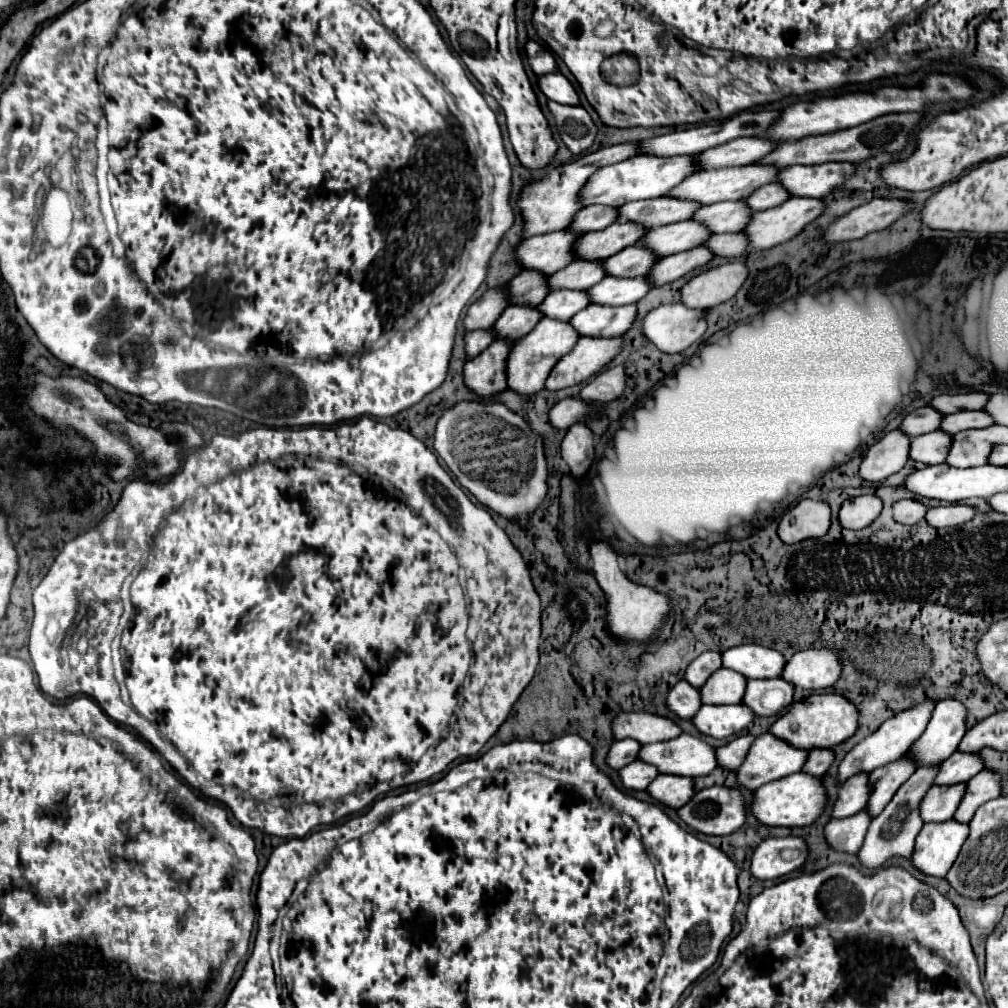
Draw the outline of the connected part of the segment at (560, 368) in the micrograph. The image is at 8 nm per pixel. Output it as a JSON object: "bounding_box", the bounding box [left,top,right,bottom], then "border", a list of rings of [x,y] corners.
{"bounding_box":[546,338,624,390],"border":[[[580,338],[570,354],[566,354],[546,380],[548,390],[562,390],[586,382],[608,366],[624,348],[622,338]]]}

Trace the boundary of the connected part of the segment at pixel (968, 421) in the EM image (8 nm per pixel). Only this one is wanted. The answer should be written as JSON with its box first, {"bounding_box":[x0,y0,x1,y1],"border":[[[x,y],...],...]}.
{"bounding_box":[940,410,996,434],"border":[[[962,410],[962,412],[956,412],[956,414],[944,416],[940,428],[946,430],[946,432],[950,432],[950,434],[958,434],[958,432],[962,432],[962,430],[986,428],[986,426],[992,426],[992,424],[996,424],[994,418],[990,418],[984,410],[978,410],[978,412]]]}

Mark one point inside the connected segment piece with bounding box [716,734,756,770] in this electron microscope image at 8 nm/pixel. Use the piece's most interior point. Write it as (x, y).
(730, 756)

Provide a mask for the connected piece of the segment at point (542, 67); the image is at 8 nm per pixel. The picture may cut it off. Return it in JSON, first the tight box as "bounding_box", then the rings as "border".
{"bounding_box":[526,42,558,76],"border":[[[528,42],[526,44],[526,60],[528,60],[528,66],[540,76],[558,72],[558,64],[556,64],[554,54],[538,42]]]}

